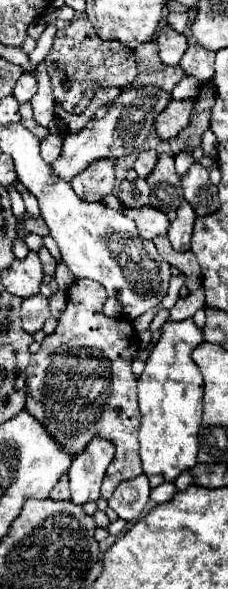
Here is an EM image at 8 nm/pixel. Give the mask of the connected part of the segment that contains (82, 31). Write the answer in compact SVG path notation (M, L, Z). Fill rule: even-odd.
M77 17L75 21L67 23L65 29L57 31L55 41L53 41L53 48L51 48L44 61L53 87L55 102L61 103L65 107L65 111L75 113L75 115L85 111L87 103L91 101L91 95L99 87L119 87L119 89L123 89L123 87L131 85L135 81L135 77L137 77L137 63L135 63L133 51L129 47L123 47L123 45L115 43L115 41L99 39L87 17Z

